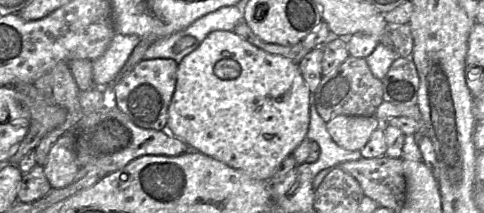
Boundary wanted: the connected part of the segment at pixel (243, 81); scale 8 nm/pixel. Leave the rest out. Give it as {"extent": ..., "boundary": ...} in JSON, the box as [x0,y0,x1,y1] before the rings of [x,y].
{"extent":[167,31,310,181],"boundary":[[[214,31],[209,33],[202,43],[178,64],[176,87],[168,108],[167,132],[181,139],[191,150],[218,160],[229,167],[242,171],[253,179],[270,181],[282,161],[307,138],[310,123],[310,91],[305,83],[298,64],[288,58],[269,54],[248,43],[233,31]]]}

